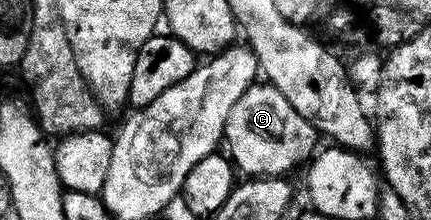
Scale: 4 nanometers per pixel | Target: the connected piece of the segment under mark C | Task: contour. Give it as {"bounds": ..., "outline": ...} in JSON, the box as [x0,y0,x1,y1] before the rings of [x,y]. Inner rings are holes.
{"bounds":[224,84,312,176],"outline":[[[251,84],[247,86],[246,90],[236,100],[236,104],[232,104],[226,120],[224,146],[230,149],[228,154],[232,159],[233,165],[241,173],[242,170],[246,173],[243,175],[270,176],[266,174],[286,174],[309,152],[312,127],[305,118],[302,118],[290,107],[288,100],[274,86],[269,84],[258,85]]]}

